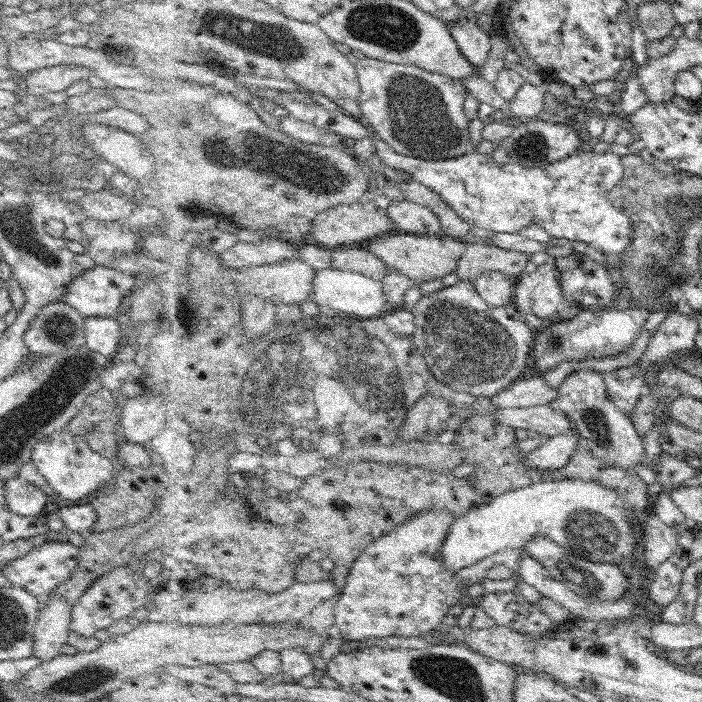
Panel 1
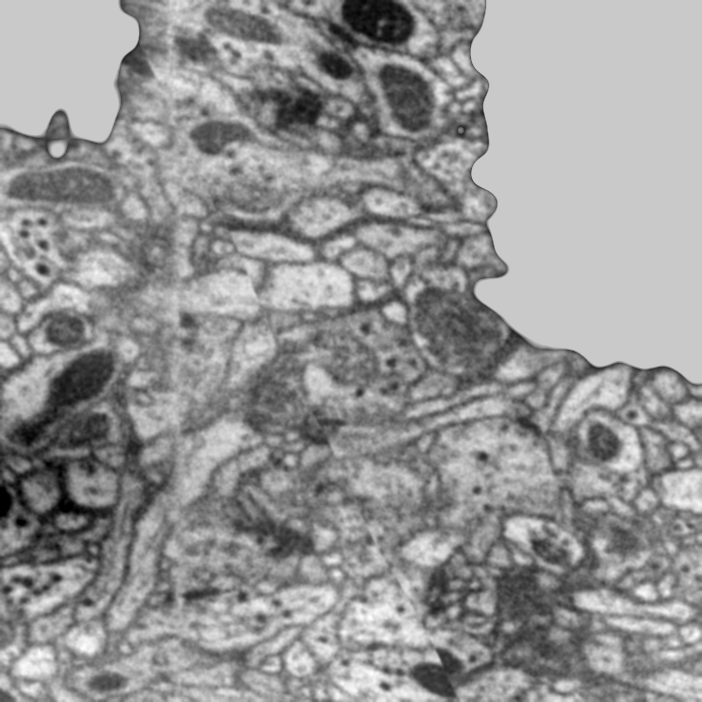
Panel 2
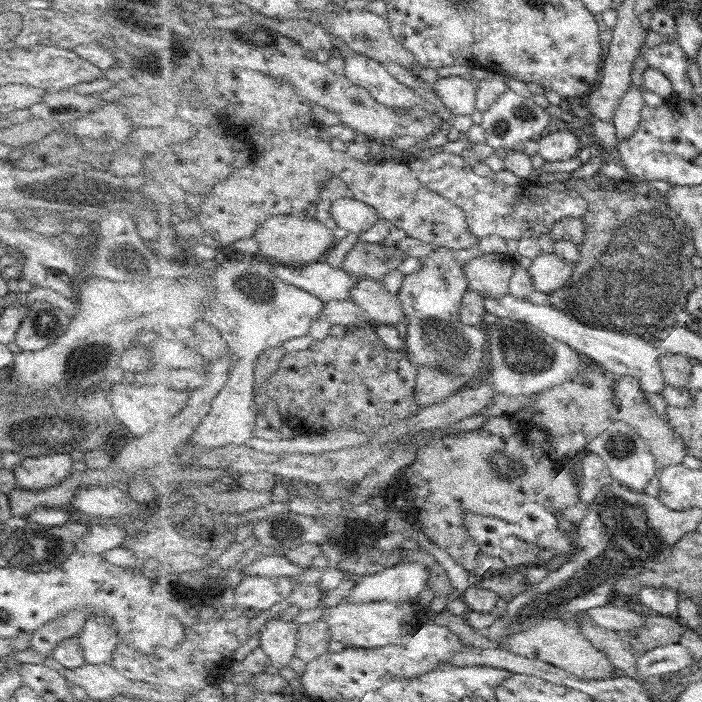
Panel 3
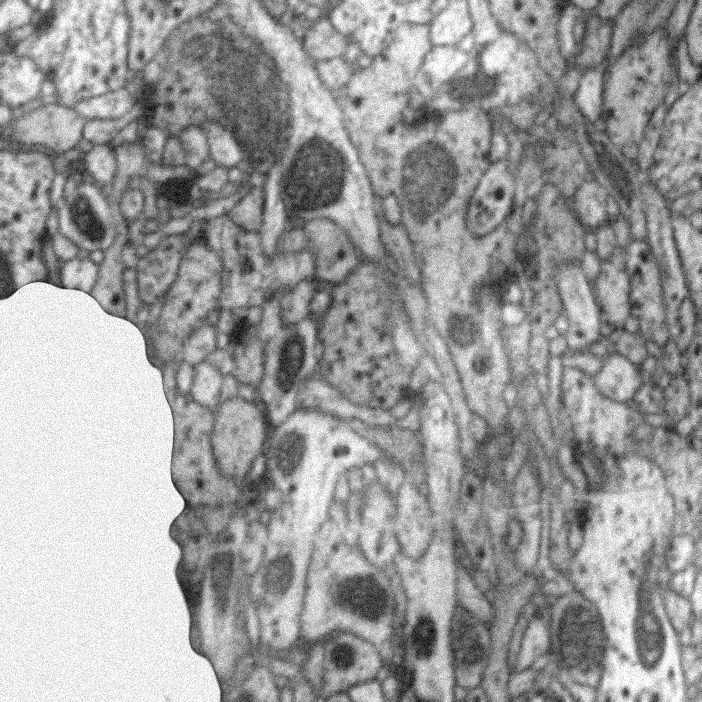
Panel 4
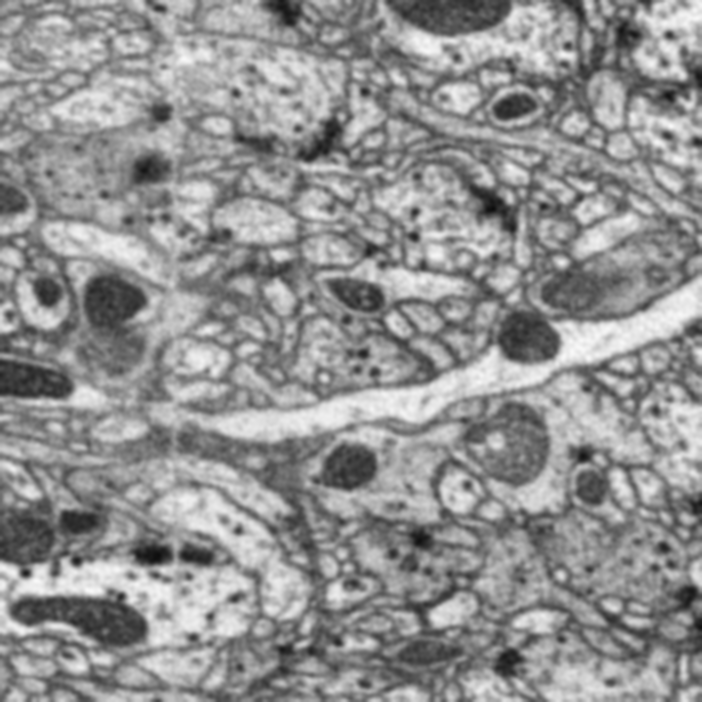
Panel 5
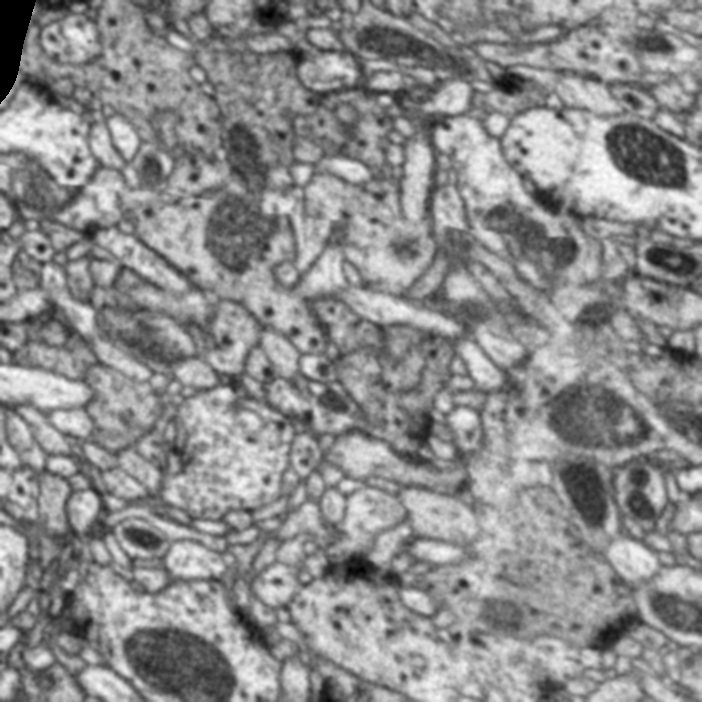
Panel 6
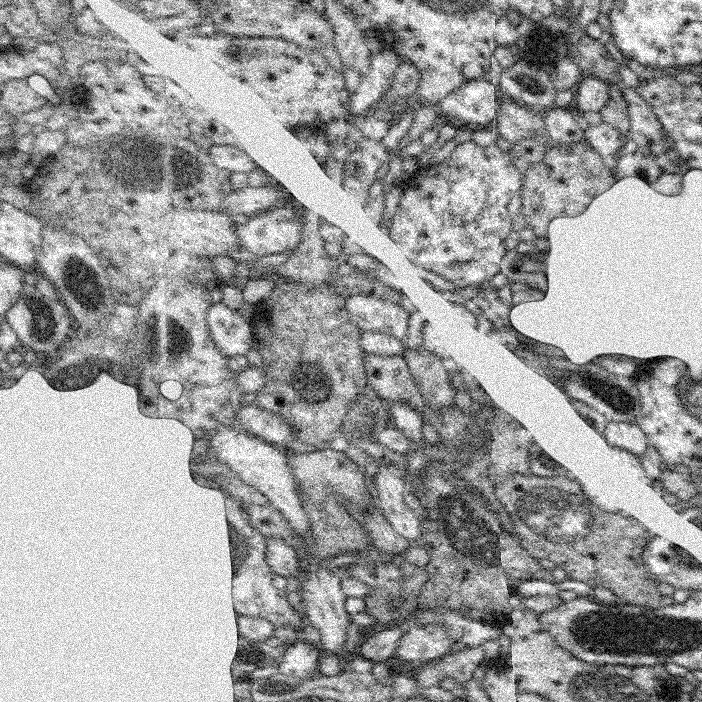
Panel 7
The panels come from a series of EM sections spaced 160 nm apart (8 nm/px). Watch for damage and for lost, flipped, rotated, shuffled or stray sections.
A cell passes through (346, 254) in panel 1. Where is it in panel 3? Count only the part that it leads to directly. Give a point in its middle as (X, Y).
(383, 307)

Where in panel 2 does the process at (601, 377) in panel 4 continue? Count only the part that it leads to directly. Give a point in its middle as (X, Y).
(299, 661)

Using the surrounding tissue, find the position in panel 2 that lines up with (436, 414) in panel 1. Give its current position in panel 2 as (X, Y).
(431, 405)

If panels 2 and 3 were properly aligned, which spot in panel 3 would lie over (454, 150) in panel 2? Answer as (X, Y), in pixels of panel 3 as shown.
(449, 170)

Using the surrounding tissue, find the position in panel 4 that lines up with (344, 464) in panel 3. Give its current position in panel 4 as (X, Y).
(452, 334)

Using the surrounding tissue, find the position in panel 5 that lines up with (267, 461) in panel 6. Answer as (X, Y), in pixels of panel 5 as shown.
(414, 219)

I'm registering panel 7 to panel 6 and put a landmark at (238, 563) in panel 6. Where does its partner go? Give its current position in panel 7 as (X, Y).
(430, 109)

